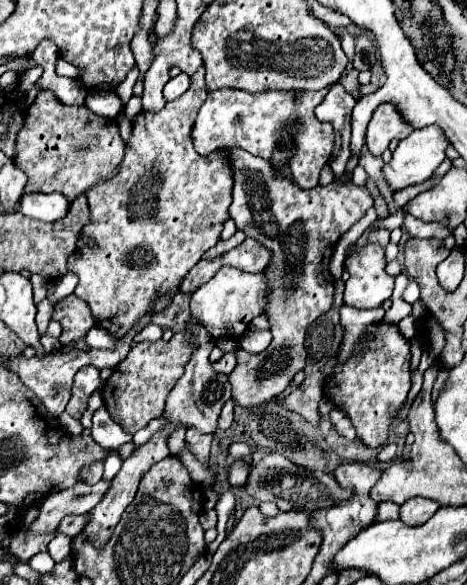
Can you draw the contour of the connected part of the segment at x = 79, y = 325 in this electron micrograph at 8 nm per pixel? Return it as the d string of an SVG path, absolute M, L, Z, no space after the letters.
M69 294L63 300L55 304L53 320L57 320L63 326L63 332L59 336L59 342L71 344L73 340L79 340L85 336L85 332L93 326L93 316L89 312L89 304L85 304L81 298Z

